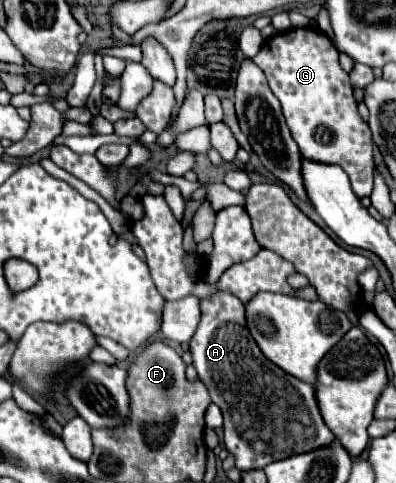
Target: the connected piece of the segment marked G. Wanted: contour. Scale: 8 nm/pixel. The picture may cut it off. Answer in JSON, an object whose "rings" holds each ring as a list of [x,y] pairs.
{"rings":[[[310,26],[290,28],[288,32],[278,32],[270,36],[262,44],[262,50],[252,60],[262,68],[262,72],[268,78],[270,90],[280,100],[286,124],[292,132],[292,138],[300,146],[300,152],[308,156],[310,160],[318,160],[326,164],[340,164],[342,170],[350,176],[352,190],[356,192],[356,196],[358,198],[370,196],[375,171],[374,160],[372,160],[372,148],[374,148],[372,132],[356,108],[356,100],[354,100],[352,86],[350,86],[350,76],[338,64],[338,52],[336,48],[332,48],[332,40],[318,28],[310,28]]]}

